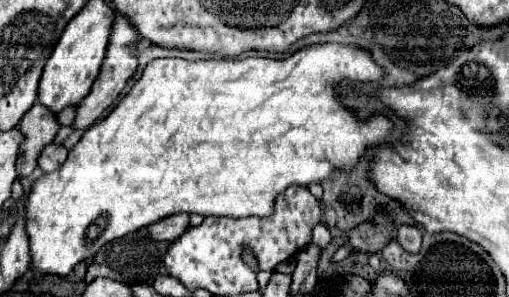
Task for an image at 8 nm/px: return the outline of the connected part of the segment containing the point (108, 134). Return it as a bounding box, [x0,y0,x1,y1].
[27,43,393,275]

